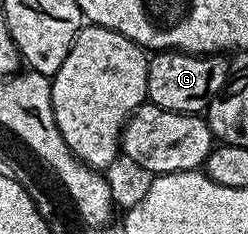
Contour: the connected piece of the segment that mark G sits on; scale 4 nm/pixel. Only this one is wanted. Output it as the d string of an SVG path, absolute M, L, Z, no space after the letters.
M181 50L152 53L147 64L147 102L169 112L202 115L229 81L225 59L218 54L184 54Z

